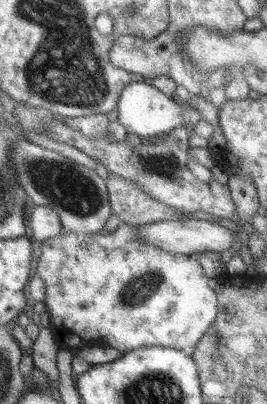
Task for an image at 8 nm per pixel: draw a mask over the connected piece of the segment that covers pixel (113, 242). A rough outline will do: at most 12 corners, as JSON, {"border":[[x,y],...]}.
{"border":[[120,226],[36,276],[56,346],[192,356],[218,314],[196,256]]}

